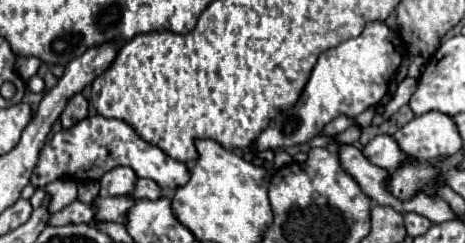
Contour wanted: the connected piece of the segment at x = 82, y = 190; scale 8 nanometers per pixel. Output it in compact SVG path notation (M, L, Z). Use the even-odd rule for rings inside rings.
M84 181L78 183L78 199L84 203L92 203L100 195L100 183L98 181Z

